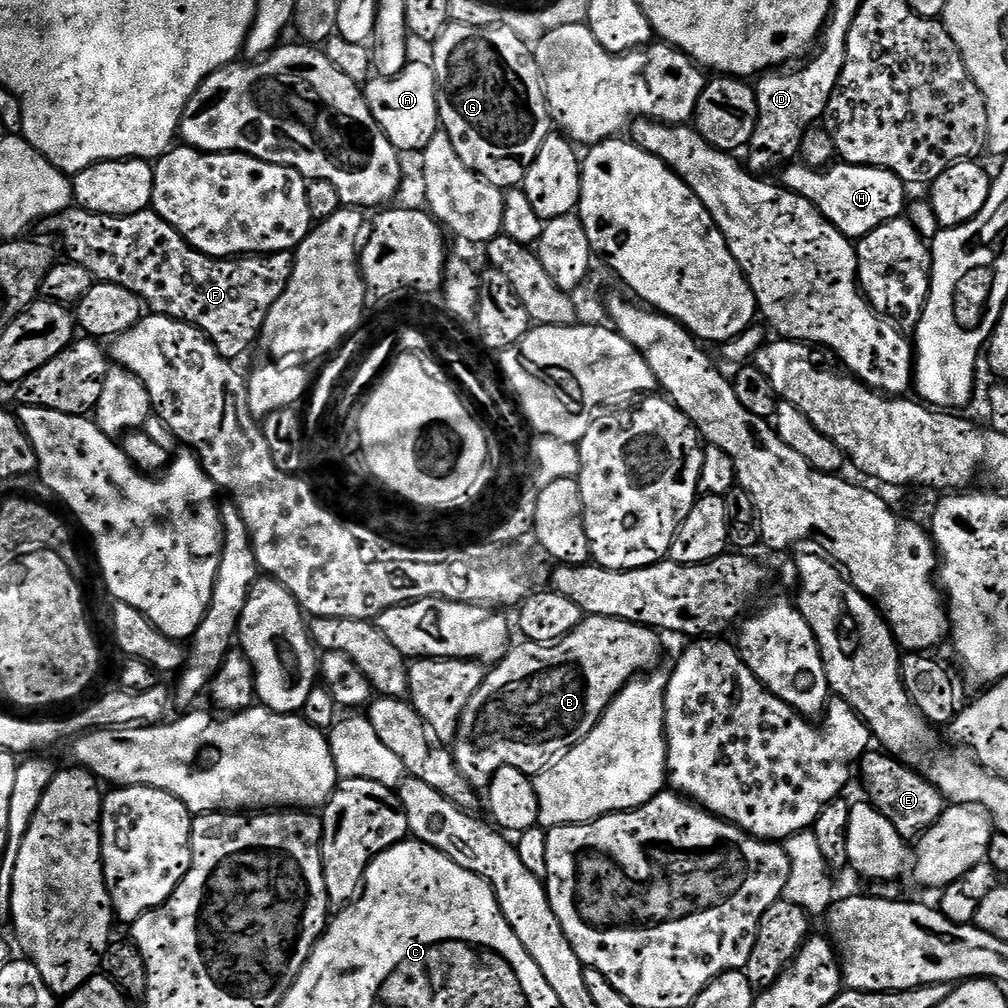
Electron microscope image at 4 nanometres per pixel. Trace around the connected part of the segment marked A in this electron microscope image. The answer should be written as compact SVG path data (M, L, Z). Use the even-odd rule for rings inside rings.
M410 62L396 76L373 78L363 85L364 97L386 138L396 147L397 152L423 153L424 147L436 137L440 128L436 75L431 63Z

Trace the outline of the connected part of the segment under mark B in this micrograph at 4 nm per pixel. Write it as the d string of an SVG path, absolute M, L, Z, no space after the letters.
M585 616L584 621L570 634L566 634L566 638L562 638L557 644L529 644L527 642L520 642L517 648L516 645L509 647L508 653L501 658L499 664L495 665L495 667L485 675L482 686L478 686L474 698L470 698L470 702L464 708L464 713L460 719L460 729L457 730L455 741L450 748L453 758L456 760L458 770L476 790L487 789L488 782L492 779L493 774L503 768L522 770L529 774L543 772L549 764L559 760L565 752L570 751L578 742L582 742L582 738L586 738L586 734L590 734L590 730L594 730L594 726L600 720L601 716L603 716L604 711L611 706L612 699L615 698L631 680L637 679L641 674L647 673L659 665L656 664L660 660L659 638L661 639L655 628L647 628L641 624L626 622L618 618Z

